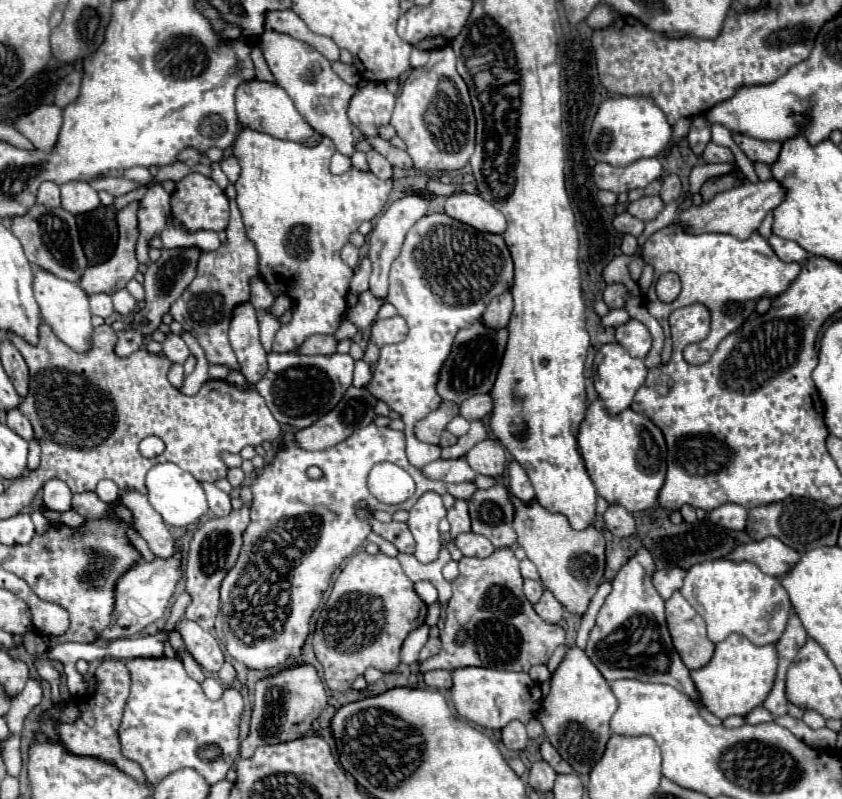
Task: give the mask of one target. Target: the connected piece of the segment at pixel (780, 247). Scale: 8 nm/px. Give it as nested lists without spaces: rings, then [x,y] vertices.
[[[771,234],[769,244],[771,244],[771,248],[775,248],[775,252],[777,252],[777,256],[779,256],[781,260],[803,262],[803,260],[809,256],[809,254],[807,254],[797,242],[793,242],[793,240],[785,240],[785,238],[779,238],[779,236],[775,236],[775,234]]]

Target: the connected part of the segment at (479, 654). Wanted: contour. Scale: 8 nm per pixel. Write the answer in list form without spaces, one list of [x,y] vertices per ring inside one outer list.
[[[499,548],[489,558],[467,558],[459,560],[459,576],[453,580],[453,596],[447,604],[445,628],[439,634],[441,650],[437,656],[421,662],[421,672],[429,670],[457,670],[465,666],[483,666],[511,672],[529,672],[531,666],[545,664],[553,650],[561,646],[567,636],[559,624],[549,624],[537,616],[533,604],[523,594],[523,578],[519,574],[519,560],[511,548]]]

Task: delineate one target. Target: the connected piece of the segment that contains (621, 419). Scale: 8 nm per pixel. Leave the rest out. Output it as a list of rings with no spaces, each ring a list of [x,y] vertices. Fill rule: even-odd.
[[[595,400],[587,410],[577,440],[597,494],[609,504],[623,504],[629,512],[639,512],[649,510],[657,502],[665,482],[667,446],[661,430],[649,418],[631,408],[611,416],[603,408],[603,402]]]

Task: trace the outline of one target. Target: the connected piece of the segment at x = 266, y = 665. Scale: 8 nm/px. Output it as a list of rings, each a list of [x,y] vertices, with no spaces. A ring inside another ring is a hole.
[[[369,424],[365,428],[355,430],[347,440],[321,450],[321,452],[309,452],[295,446],[293,434],[285,434],[283,438],[285,446],[277,450],[271,464],[263,468],[263,472],[253,480],[253,504],[251,504],[251,524],[247,526],[247,532],[243,534],[243,548],[239,554],[237,564],[231,568],[231,572],[225,576],[221,584],[221,612],[217,616],[215,628],[219,640],[225,644],[227,652],[247,668],[255,670],[269,670],[279,664],[285,664],[289,658],[297,658],[303,652],[303,644],[309,636],[309,622],[319,606],[323,594],[329,597],[334,578],[337,578],[339,567],[344,567],[348,562],[348,556],[356,554],[358,548],[363,546],[367,534],[371,532],[369,524],[365,520],[359,520],[355,516],[355,504],[359,500],[367,500],[369,504],[381,504],[375,496],[371,496],[367,488],[367,476],[373,464],[379,462],[393,462],[407,470],[411,478],[417,484],[417,490],[413,498],[407,502],[397,504],[395,510],[411,510],[415,500],[423,492],[437,492],[437,494],[451,494],[459,500],[469,500],[475,494],[473,482],[461,482],[461,484],[447,484],[429,480],[421,474],[421,470],[413,470],[407,456],[405,456],[405,436],[399,430],[391,428],[377,428],[375,424]],[[317,466],[321,468],[323,476],[313,480],[307,476],[307,468]]]

